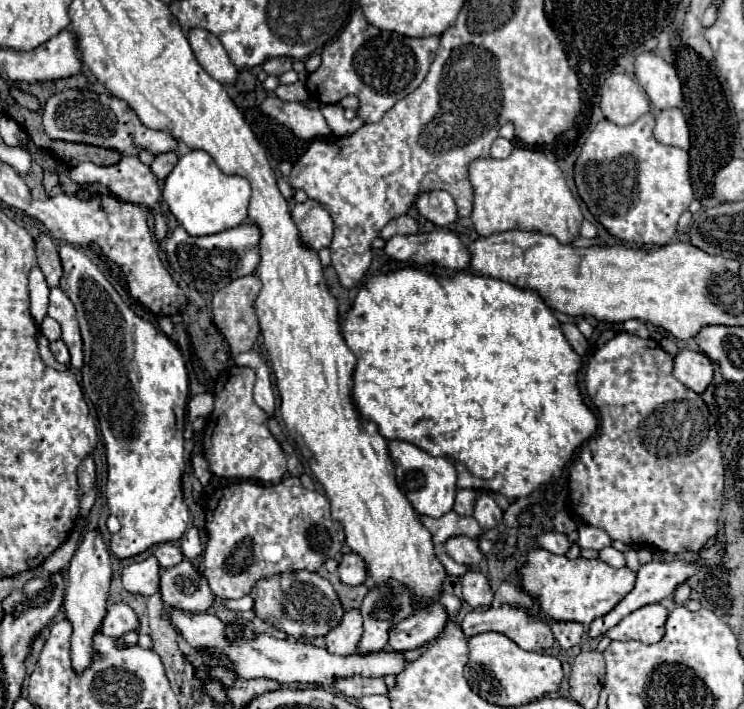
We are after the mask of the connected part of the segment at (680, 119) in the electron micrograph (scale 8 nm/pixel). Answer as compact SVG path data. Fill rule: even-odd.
M679 107L673 109L661 109L657 113L657 123L653 131L655 139L663 145L673 145L681 149L689 149L689 127L685 121L685 115Z

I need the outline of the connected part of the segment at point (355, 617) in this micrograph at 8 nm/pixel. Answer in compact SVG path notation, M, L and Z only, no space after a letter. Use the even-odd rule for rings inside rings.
M359 609L345 611L339 627L331 629L325 635L327 651L331 651L333 655L353 655L359 647L361 635L363 635L363 621L359 615Z

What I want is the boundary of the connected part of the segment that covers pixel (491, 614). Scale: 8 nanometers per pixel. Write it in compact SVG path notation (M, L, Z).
M501 605L497 609L489 607L485 611L469 611L463 617L461 631L463 631L465 639L469 639L473 635L479 635L483 631L497 631L497 633L507 635L521 649L527 649L527 651L547 651L555 643L555 637L551 635L551 627L549 627L547 619L543 619L541 615L535 615L535 611L525 611L525 609L519 609L519 607L503 607Z

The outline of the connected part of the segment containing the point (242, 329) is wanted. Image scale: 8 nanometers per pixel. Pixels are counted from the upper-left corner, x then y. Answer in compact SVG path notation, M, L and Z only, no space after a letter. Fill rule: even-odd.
M245 275L213 293L213 323L221 329L221 333L229 341L233 355L249 351L259 337L259 319L253 307L259 291L261 291L261 279L257 275Z

